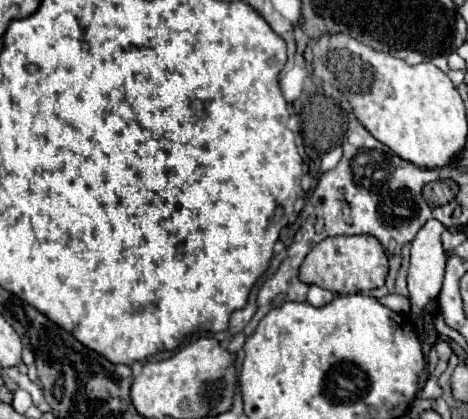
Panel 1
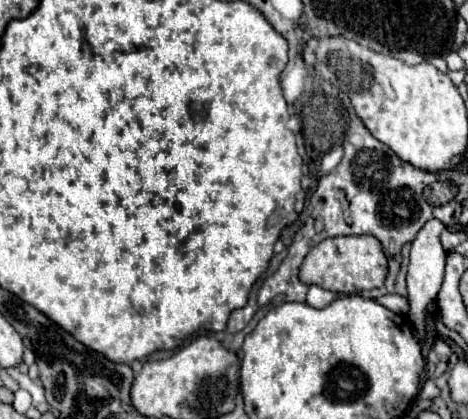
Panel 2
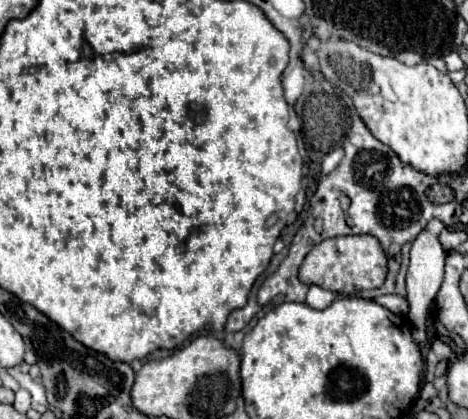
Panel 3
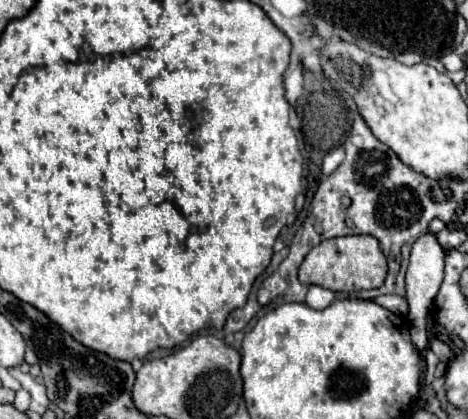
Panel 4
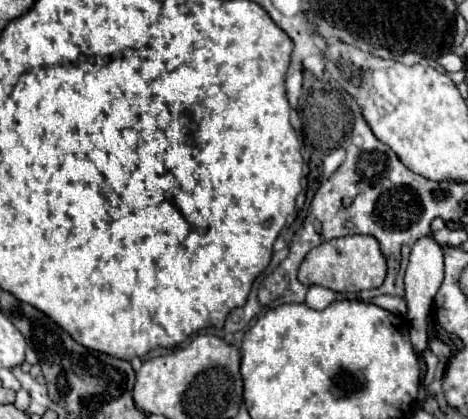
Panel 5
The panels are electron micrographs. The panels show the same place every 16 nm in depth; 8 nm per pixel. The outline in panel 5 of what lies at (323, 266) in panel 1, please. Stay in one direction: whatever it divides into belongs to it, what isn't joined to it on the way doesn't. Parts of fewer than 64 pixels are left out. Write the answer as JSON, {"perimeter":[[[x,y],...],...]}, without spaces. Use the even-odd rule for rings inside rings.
{"perimeter":[[[342,236],[326,240],[308,252],[298,270],[298,280],[302,284],[306,286],[318,284],[322,288],[340,294],[354,294],[360,290],[380,288],[384,284],[384,278],[386,278],[386,258],[374,236]]]}

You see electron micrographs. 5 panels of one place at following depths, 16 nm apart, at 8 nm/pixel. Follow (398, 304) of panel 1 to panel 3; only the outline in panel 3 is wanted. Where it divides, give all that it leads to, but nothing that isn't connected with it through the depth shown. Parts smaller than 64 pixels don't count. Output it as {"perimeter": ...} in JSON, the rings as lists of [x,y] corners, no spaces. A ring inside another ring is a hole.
{"perimeter":[[[386,294],[386,296],[380,296],[378,298],[378,304],[396,312],[396,314],[406,314],[408,312],[408,300],[404,296],[398,296],[398,294]]]}

